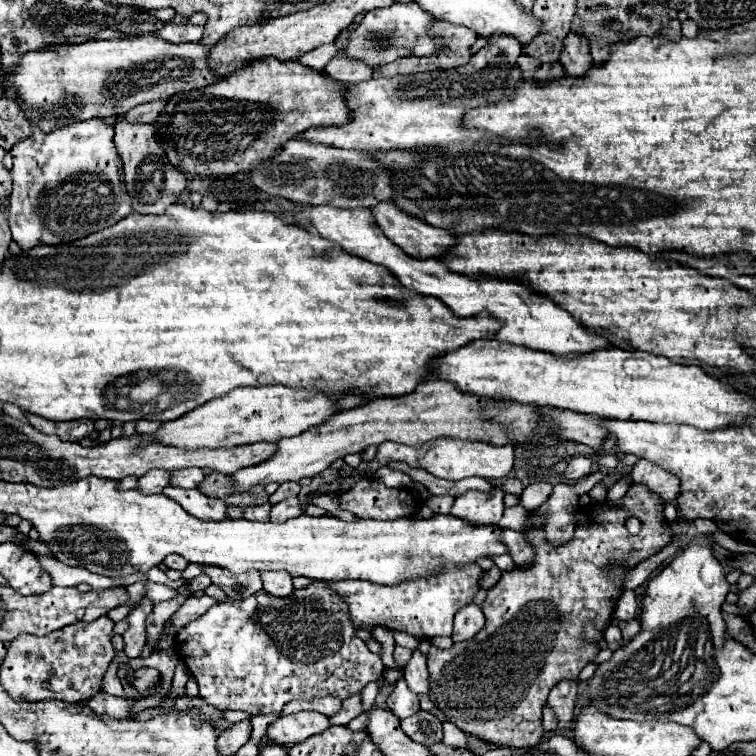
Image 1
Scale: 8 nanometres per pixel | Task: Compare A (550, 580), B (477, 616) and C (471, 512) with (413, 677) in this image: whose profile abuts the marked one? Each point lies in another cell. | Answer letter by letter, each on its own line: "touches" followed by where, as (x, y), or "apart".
A: touches (428, 675)
B: apart
C: apart

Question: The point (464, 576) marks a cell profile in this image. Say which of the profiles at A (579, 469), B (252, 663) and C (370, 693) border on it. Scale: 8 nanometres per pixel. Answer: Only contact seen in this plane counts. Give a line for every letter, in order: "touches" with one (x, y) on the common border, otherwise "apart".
A: apart
B: touches (345, 601)
C: apart

